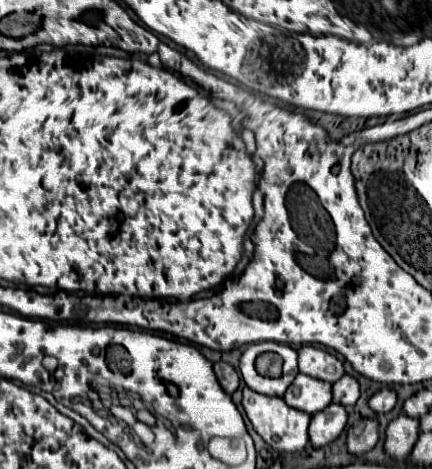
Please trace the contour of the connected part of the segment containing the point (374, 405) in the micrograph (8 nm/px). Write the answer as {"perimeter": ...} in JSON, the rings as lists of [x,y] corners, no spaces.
{"perimeter":[[[383,388],[383,390],[379,390],[379,392],[369,400],[369,406],[371,406],[371,410],[373,410],[375,414],[387,414],[387,412],[393,410],[395,402],[397,402],[395,392],[389,390],[389,388]]]}

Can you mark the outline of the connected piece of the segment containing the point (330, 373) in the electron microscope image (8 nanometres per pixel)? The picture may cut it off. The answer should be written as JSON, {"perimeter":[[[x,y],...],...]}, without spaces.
{"perimeter":[[[303,346],[299,350],[299,372],[329,384],[335,384],[345,374],[341,360],[315,346]]]}

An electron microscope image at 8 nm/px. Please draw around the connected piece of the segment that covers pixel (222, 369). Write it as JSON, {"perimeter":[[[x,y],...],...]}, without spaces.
{"perimeter":[[[217,362],[217,364],[213,364],[213,370],[215,370],[217,382],[221,384],[221,388],[227,394],[233,394],[239,386],[239,374],[233,370],[233,366],[227,362]]]}

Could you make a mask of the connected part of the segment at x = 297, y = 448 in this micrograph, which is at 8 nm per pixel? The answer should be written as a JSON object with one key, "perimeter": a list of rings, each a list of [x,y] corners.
{"perimeter":[[[243,388],[243,410],[247,414],[247,418],[251,420],[255,432],[277,452],[301,452],[307,442],[309,442],[309,436],[307,436],[307,428],[309,428],[309,414],[305,412],[297,412],[295,408],[289,408],[285,404],[283,398],[277,398],[277,396],[257,396],[257,392],[249,390],[249,388]]]}

